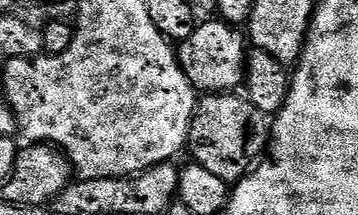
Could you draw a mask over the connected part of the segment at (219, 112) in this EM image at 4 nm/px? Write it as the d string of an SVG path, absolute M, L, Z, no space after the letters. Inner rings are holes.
M231 91L203 96L190 125L188 142L188 153L194 156L191 158L197 165L231 183L244 180L251 169L263 160L272 132L271 118L254 106L246 95L238 95Z

